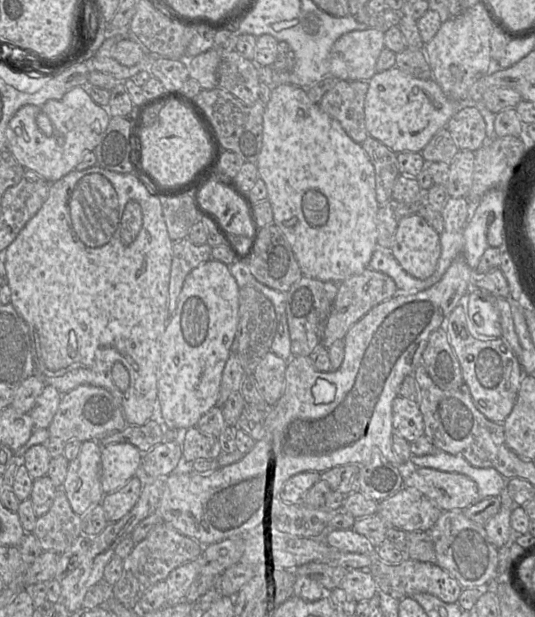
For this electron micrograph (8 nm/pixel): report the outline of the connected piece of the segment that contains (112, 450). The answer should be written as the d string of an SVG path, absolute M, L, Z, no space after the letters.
M110 443L102 446L101 486L104 494L123 487L141 466L143 453L131 443Z

